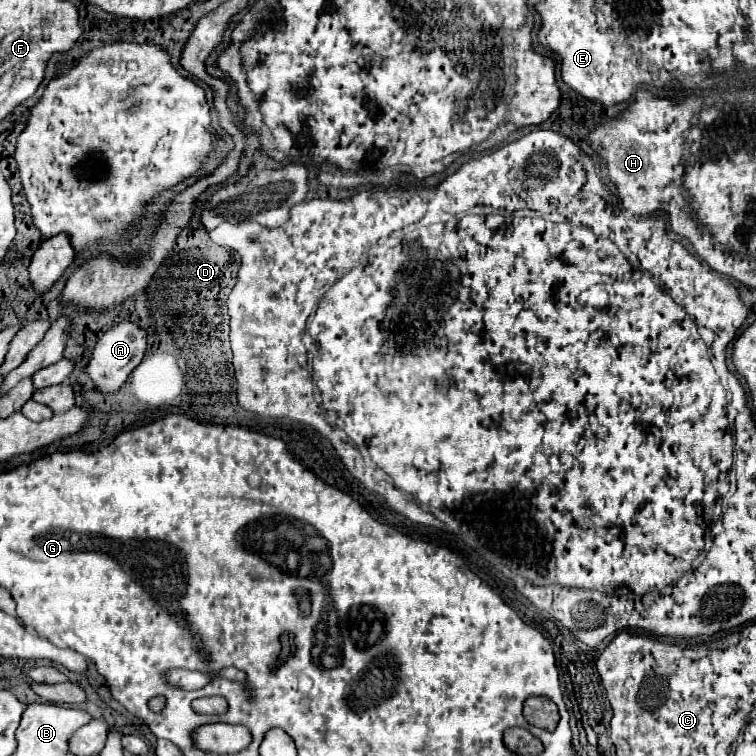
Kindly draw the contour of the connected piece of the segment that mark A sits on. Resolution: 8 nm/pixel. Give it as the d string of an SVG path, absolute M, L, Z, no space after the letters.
M122 322L114 328L110 328L96 344L92 358L86 366L86 374L90 376L90 380L94 382L94 388L98 392L110 394L110 392L118 392L124 382L128 380L130 372L142 362L144 358L144 348L146 348L146 332L142 328L138 328L132 322Z

